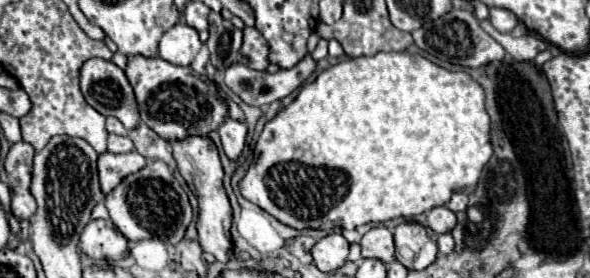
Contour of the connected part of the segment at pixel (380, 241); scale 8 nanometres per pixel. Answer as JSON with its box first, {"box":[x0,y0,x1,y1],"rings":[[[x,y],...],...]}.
{"box":[361,226,393,262],"rings":[[[385,226],[371,228],[361,238],[361,256],[363,258],[379,258],[383,262],[393,260],[393,234]]]}

